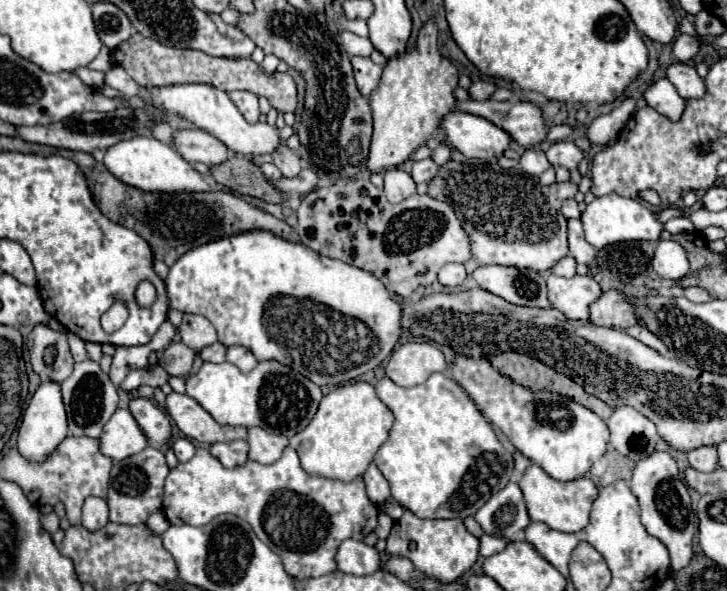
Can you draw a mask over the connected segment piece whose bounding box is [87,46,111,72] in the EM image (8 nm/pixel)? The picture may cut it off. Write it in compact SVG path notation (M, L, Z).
M103 46L101 52L97 54L97 58L95 58L91 64L87 64L87 68L107 72L107 68L111 68L111 50L109 50L107 46Z

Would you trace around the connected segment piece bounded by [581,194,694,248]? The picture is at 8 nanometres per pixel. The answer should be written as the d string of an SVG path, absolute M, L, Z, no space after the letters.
M607 194L607 196L595 198L591 204L587 204L585 212L581 214L581 222L585 228L587 242L593 244L595 248L603 248L607 244L627 242L627 240L657 240L661 230L669 231L672 234L694 230L691 221L685 217L673 218L661 224L655 220L651 210L645 208L641 202L619 196L619 194Z

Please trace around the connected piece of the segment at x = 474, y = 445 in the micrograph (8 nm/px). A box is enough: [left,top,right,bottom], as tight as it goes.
[375,374,513,518]

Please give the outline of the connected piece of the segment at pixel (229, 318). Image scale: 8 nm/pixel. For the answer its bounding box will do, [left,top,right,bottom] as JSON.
[165,230,401,386]

